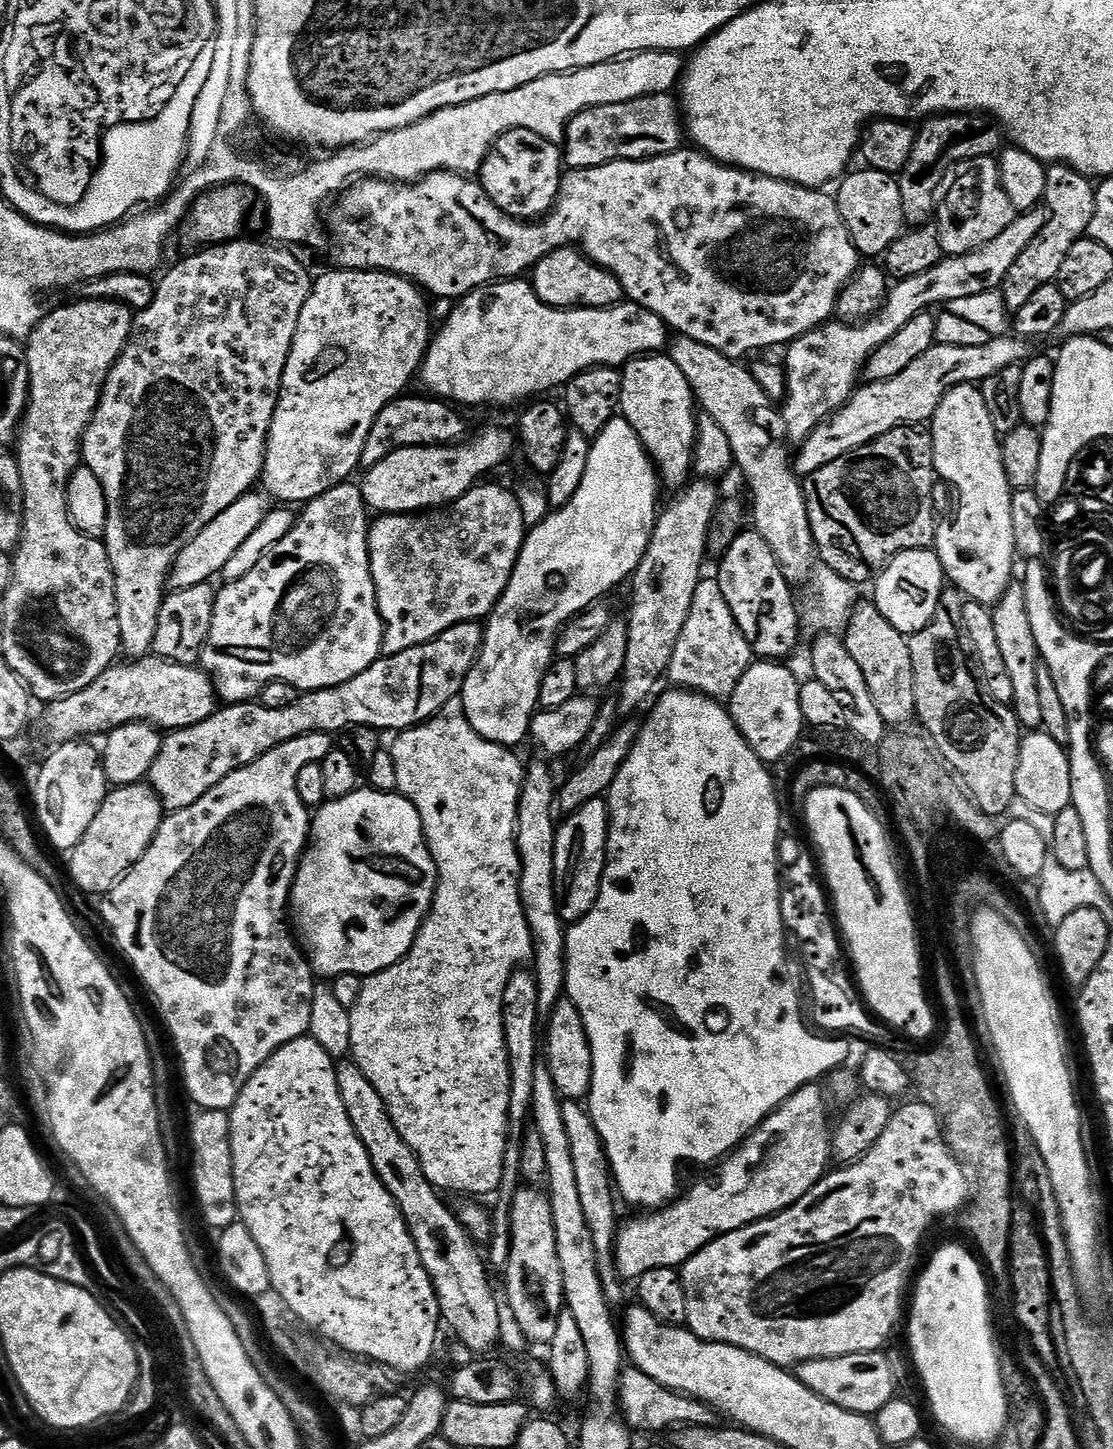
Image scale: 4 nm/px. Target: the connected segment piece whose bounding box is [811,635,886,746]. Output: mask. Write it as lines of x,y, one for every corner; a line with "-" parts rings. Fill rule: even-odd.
839,635
820,636
813,642
811,675
818,682
822,682
822,686
826,686
826,690
830,690
830,694
834,694
847,731
862,738
862,742
873,746
883,742
886,725
882,714
878,714
878,706
874,706
874,698
870,698
870,688
866,686
866,680
862,678
862,670
854,662
854,658
850,658
843,639

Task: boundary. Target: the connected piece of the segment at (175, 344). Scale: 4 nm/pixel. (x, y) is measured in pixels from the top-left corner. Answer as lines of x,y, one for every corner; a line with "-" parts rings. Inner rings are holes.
239,238
227,244
218,244
196,250
193,256
180,260
156,284
154,302
148,309
139,313
134,320
132,339
124,347
124,352
116,359
116,364
108,372
104,390
100,393
100,404
92,413
92,421
84,431
82,441
82,464
94,474
104,492
108,521
102,537
108,562
116,576
116,605
118,606
118,630
120,631
120,650
125,657
143,658
152,652
154,630
158,630
158,614
166,595
168,573
172,571
178,554
218,514
222,514
234,502
249,495
257,487
264,470
264,448
268,444
270,422
274,418
276,403
280,397
280,383
294,342
294,330
298,330
298,318
306,298
312,292
313,277
291,256
291,251
275,243
259,244
256,240

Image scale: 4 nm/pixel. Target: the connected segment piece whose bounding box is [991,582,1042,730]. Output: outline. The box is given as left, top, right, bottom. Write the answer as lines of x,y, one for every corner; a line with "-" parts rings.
1020,582
1009,584
1002,598
991,609
994,618
994,635
998,637
998,651
1002,654
1002,663
1006,665
1006,674
1014,689
1014,698
1010,705
1021,729
1042,729
1042,710
1038,695
1038,670
1042,666
1038,642
1034,642
1034,630
1030,630
1030,614
1026,614
1026,594

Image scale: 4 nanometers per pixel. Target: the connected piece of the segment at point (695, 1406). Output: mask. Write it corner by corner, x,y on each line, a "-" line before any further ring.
635,1366
625,1367
624,1371
620,1373
618,1412
633,1433
664,1431
667,1433
677,1426
711,1428
718,1420
717,1413
708,1405
703,1404
701,1400
695,1400
693,1396
684,1396
681,1392
675,1392
654,1382
654,1378
650,1378
650,1374
638,1370

